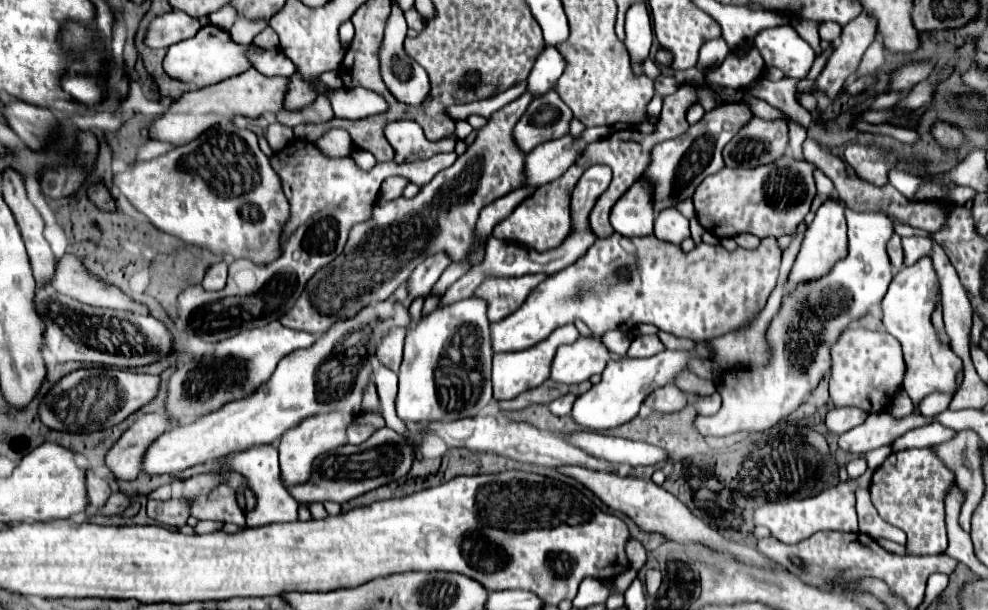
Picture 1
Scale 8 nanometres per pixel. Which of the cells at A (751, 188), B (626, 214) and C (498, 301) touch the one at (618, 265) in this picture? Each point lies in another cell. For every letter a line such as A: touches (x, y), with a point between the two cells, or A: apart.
A: touches (768, 236)
B: touches (622, 234)
C: touches (522, 304)

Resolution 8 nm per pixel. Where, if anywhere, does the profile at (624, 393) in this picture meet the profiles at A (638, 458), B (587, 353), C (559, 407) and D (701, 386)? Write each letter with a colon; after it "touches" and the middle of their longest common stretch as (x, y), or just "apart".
A: touches (592, 431)
B: touches (605, 366)
C: touches (570, 406)
D: touches (678, 374)

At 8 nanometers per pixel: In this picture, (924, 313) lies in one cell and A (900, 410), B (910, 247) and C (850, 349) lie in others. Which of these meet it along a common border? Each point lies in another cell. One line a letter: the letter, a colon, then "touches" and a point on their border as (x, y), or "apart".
A: touches (909, 398)
B: touches (918, 260)
C: touches (902, 353)

